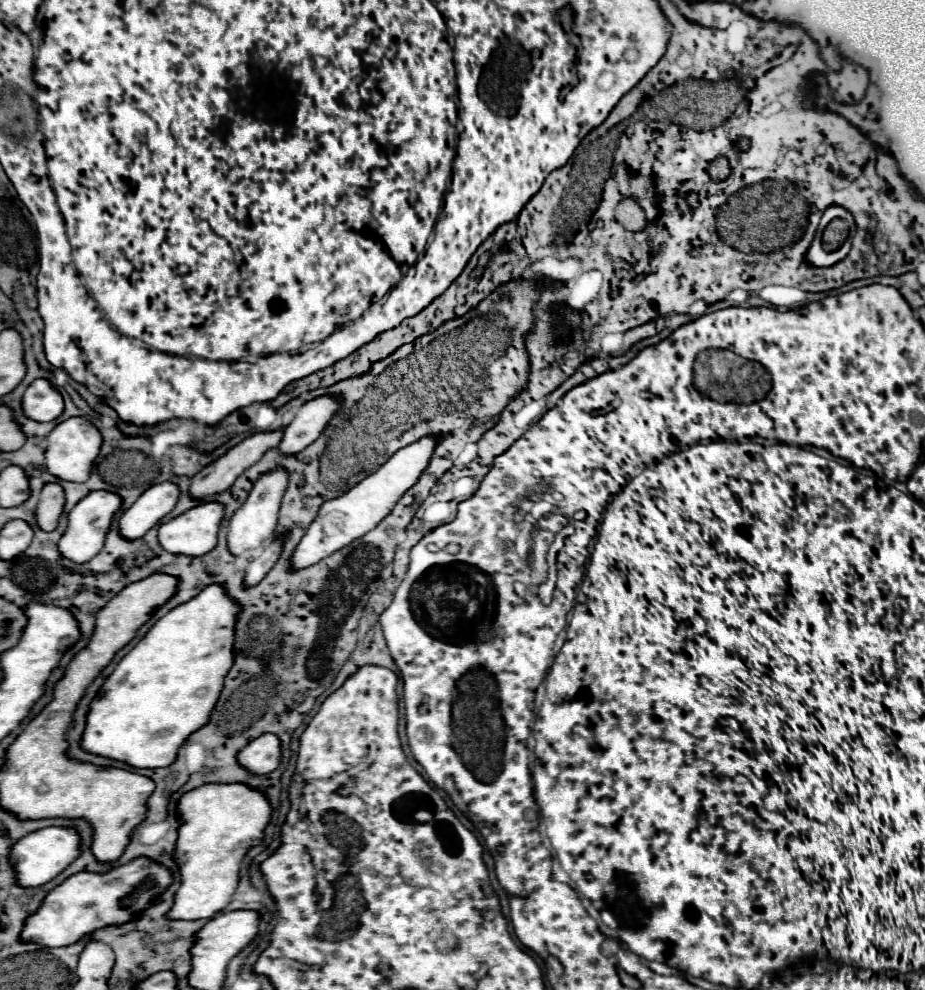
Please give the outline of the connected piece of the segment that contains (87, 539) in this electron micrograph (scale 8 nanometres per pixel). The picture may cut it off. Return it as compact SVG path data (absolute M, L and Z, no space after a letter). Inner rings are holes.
M92 491L90 495L80 499L76 507L68 513L68 527L58 541L60 555L74 563L86 563L94 555L98 555L98 551L102 551L102 543L110 529L112 515L120 509L120 505L122 505L122 499L110 491Z

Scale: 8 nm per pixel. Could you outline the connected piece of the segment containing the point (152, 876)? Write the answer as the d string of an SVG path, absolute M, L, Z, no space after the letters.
M134 859L126 865L114 867L104 875L82 873L72 875L54 887L42 899L40 907L24 919L20 941L38 943L44 947L72 945L104 925L118 925L132 917L134 911L150 905L172 883L172 871L150 859Z

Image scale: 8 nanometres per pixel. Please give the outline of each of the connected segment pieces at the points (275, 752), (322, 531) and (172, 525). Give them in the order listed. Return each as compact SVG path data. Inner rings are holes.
M260 735L258 739L250 741L238 755L240 767L250 771L252 775L266 775L274 771L280 763L280 743L274 735Z
M422 437L420 441L396 451L378 471L364 477L358 485L348 489L344 495L322 503L322 507L318 509L318 515L314 517L304 537L292 551L290 569L292 571L306 569L322 561L324 557L332 555L334 551L346 547L350 541L372 531L394 509L394 503L398 503L398 499L418 481L418 475L422 475L422 471L428 467L434 447L436 447L434 437Z
M202 503L176 519L162 523L158 541L172 555L206 555L216 547L218 527L222 521L220 503Z

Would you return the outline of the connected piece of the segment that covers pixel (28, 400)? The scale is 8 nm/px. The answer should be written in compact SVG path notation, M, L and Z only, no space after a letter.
M36 379L22 397L22 411L32 421L54 421L64 411L64 401L50 381Z

